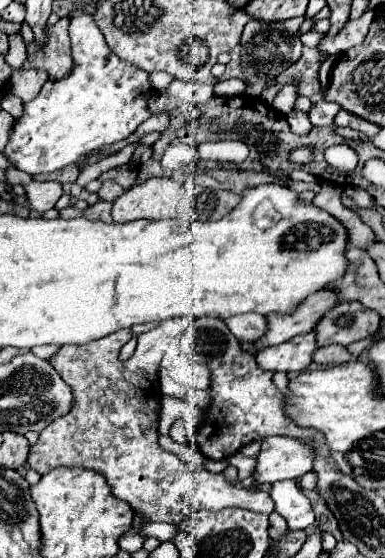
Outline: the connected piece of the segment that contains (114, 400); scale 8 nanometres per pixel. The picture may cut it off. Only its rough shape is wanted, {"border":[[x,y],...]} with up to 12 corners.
{"border":[[192,318],[62,346],[72,412],[40,432],[30,468],[100,472],[152,522],[202,508],[272,514],[156,442],[156,374]]}

